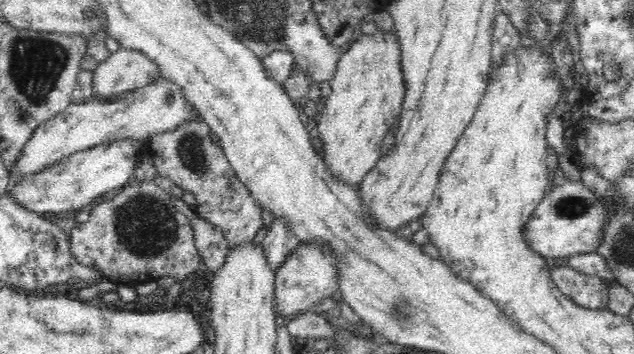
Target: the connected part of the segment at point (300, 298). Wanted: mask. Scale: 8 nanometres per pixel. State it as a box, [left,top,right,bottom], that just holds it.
[274,243,338,318]

